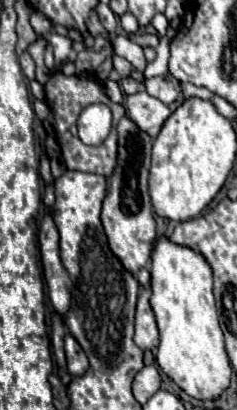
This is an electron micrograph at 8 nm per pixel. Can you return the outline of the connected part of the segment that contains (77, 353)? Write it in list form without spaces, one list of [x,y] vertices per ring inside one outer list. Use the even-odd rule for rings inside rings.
[[[66,333],[66,337],[64,337],[64,351],[66,351],[68,371],[72,375],[82,375],[82,371],[86,371],[86,367],[88,367],[88,359],[86,359],[82,347],[78,347],[76,339],[70,333]]]

